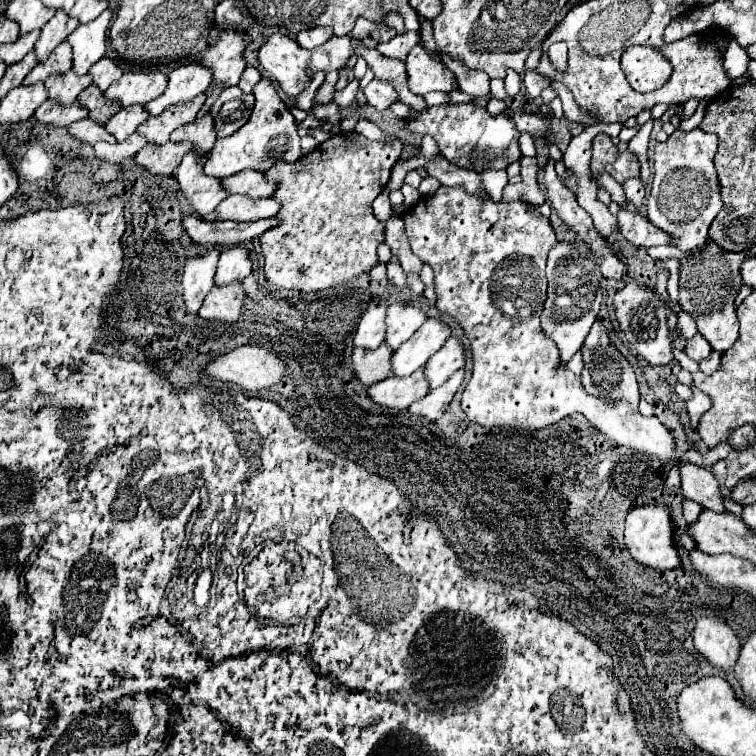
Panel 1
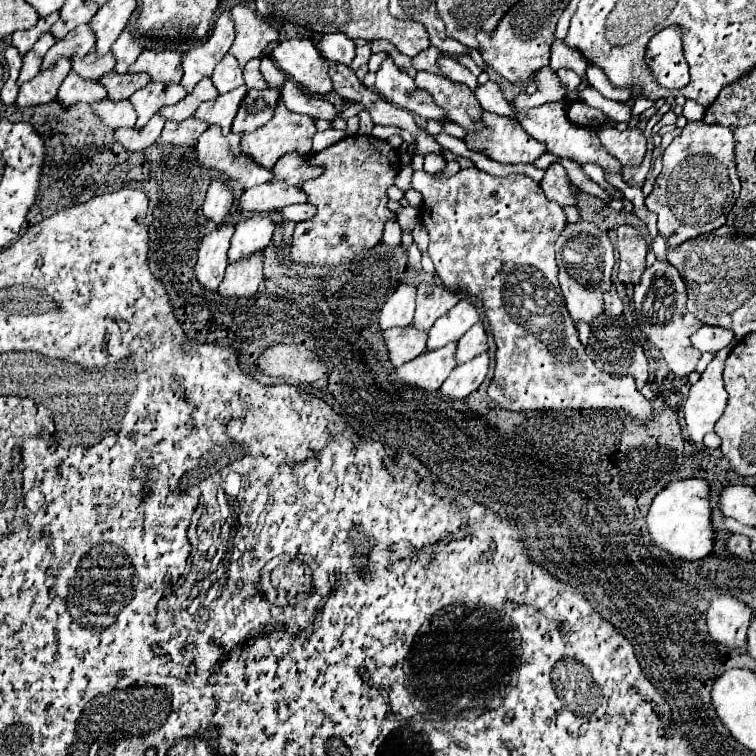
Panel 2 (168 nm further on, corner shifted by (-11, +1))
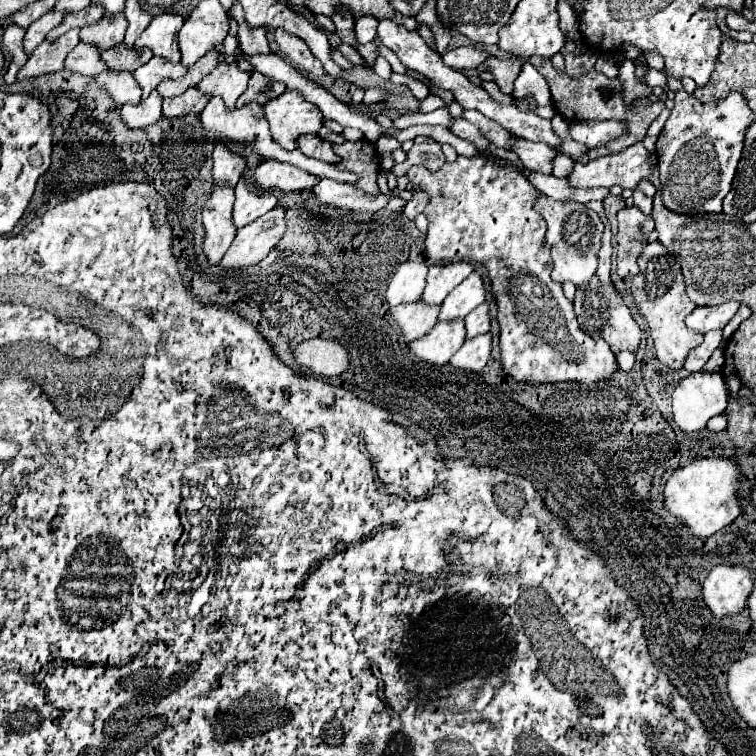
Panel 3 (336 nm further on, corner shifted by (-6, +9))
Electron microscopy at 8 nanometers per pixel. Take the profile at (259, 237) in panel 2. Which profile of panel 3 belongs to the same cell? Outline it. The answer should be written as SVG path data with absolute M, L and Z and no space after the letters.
M241 180L235 186L235 206L233 206L233 224L235 228L243 228L257 220L259 216L267 214L277 206L277 196L273 192L253 190L251 186Z

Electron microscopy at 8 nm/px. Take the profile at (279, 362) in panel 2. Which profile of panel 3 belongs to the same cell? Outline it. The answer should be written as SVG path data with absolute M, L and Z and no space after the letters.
M303 340L293 348L293 360L301 372L331 378L347 368L347 350L333 340Z

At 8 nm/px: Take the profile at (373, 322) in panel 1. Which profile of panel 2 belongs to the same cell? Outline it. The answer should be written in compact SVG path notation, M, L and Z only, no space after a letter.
M400 284L380 312L380 328L388 330L392 326L408 326L414 320L414 310L416 310L416 286Z

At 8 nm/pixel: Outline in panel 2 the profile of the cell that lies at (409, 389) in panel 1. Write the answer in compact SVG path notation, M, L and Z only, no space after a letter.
M456 342L438 350L428 350L397 368L398 377L406 385L422 388L428 393L436 391L456 368L454 354Z

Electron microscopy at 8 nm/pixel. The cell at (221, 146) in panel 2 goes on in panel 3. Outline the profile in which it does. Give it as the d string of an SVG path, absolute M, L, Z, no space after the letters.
M211 98L209 104L203 108L201 112L201 126L205 132L213 132L219 136L219 140L227 146L237 146L237 144L243 144L247 148L251 148L255 154L259 154L261 160L277 160L277 162L287 162L291 166L299 166L301 170L307 170L315 176L321 176L321 178L331 178L335 182L355 182L355 174L349 174L349 172L341 172L337 170L333 164L325 164L321 160L313 160L305 154L301 154L299 150L293 150L293 152L287 152L283 150L279 144L273 142L271 138L271 132L269 132L269 124L267 120L263 118L263 108L255 102L243 106L243 108L235 108L235 110L225 110L223 106L223 100L221 98Z

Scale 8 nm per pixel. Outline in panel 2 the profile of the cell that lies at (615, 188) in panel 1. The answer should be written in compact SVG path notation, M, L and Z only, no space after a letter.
M550 102L550 104L542 104L538 108L530 108L530 110L522 110L522 112L516 112L518 114L518 120L522 124L522 128L536 140L544 142L548 146L548 152L556 154L556 156L564 156L564 158L570 158L574 162L580 162L580 164L588 164L588 162L596 162L600 164L604 170L608 172L620 172L622 170L622 164L616 162L616 158L608 156L608 152L600 146L600 140L596 136L596 130L592 128L584 128L584 126L576 126L572 122L568 122L566 114L566 102Z

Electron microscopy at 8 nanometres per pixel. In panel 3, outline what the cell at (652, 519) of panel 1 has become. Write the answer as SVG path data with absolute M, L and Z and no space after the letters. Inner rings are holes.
M703 458L673 472L673 476L667 480L663 490L663 498L665 498L663 504L671 516L683 520L691 536L705 540L715 532L719 532L721 528L729 526L741 514L741 506L735 498L737 488L739 488L739 470L737 466L733 466L731 460ZM689 490L697 490L697 494Z

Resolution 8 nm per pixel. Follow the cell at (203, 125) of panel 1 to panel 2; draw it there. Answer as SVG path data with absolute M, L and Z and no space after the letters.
M246 84L228 92L228 94L218 94L216 100L202 102L194 116L208 122L208 124L218 124L224 130L224 134L228 134L232 128L232 120L240 108L240 102L246 94L248 94Z

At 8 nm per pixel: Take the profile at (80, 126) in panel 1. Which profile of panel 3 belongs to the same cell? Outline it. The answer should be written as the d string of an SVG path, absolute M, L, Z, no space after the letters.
M101 72L97 78L97 84L107 90L107 94L115 100L117 106L123 104L135 104L141 100L141 88L137 86L131 72Z

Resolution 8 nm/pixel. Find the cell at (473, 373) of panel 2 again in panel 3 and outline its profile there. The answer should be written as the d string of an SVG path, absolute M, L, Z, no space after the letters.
M481 334L477 338L465 340L465 344L459 348L459 352L451 358L451 366L455 370L465 372L481 372L487 364L491 354L491 334Z

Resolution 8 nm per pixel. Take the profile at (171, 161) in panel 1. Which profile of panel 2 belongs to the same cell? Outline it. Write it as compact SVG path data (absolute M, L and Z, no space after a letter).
M186 118L182 122L166 120L160 142L162 144L178 144L178 146L194 146L198 136L208 128L206 122L198 118Z

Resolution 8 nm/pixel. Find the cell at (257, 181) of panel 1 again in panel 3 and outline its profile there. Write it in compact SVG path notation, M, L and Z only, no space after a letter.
M305 134L299 138L297 142L297 148L309 156L309 158L317 158L317 160L323 160L323 162L329 162L329 164L335 164L339 162L339 156L333 152L331 144L315 134Z

